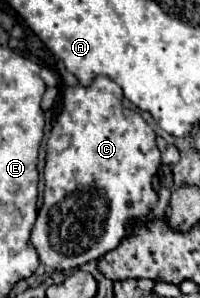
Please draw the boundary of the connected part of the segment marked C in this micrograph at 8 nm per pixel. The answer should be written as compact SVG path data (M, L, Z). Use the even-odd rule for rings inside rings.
M97 76L93 80L91 86L73 86L73 88L65 88L65 94L63 94L63 112L59 114L57 122L53 124L53 130L51 130L51 136L47 140L47 158L45 158L45 202L39 210L39 216L37 216L37 222L35 222L35 228L31 232L31 244L35 246L41 262L45 266L51 266L55 270L73 270L73 268L79 268L83 266L85 262L89 260L97 260L101 258L103 254L111 252L115 246L119 246L119 242L123 240L123 236L129 232L129 228L133 226L133 220L143 220L147 216L147 212L157 204L157 194L151 186L151 178L155 176L157 168L159 168L159 150L155 146L155 134L153 130L149 128L149 124L141 118L139 112L133 112L133 110L127 110L123 108L121 104L123 96L121 96L121 90L115 82L111 82L107 76Z

